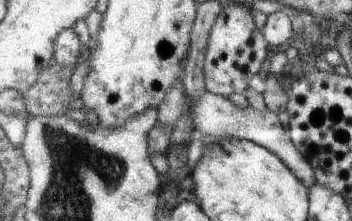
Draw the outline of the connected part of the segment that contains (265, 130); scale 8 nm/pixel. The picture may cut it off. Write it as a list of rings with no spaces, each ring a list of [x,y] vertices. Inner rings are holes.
[[[209,90],[203,93],[203,97],[197,103],[191,104],[190,112],[193,121],[195,121],[195,127],[197,127],[196,131],[199,134],[258,142],[271,149],[273,153],[280,155],[281,159],[284,159],[285,163],[288,163],[289,167],[292,167],[293,171],[308,184],[309,189],[319,183],[313,163],[297,149],[297,145],[291,137],[287,119],[284,116],[280,116],[269,109],[259,111],[253,106],[243,109],[243,107],[239,107],[233,101],[230,101],[229,97],[217,95]]]

